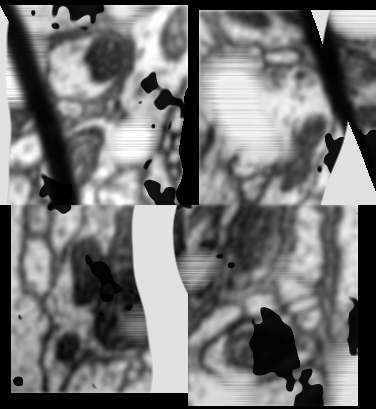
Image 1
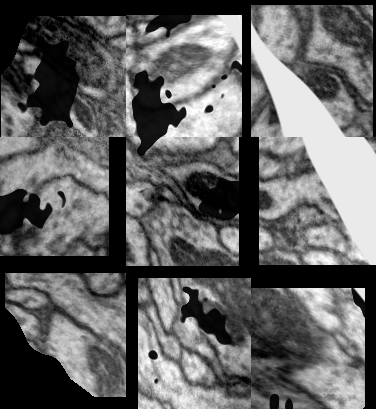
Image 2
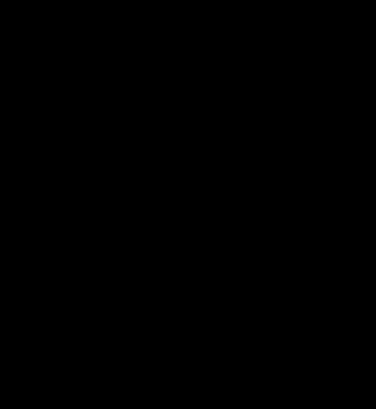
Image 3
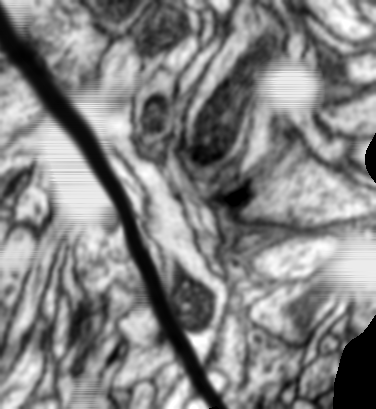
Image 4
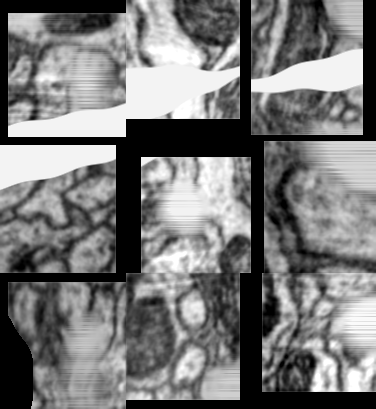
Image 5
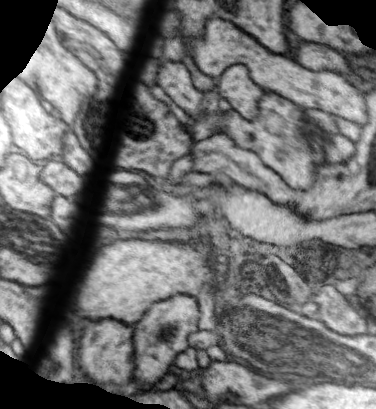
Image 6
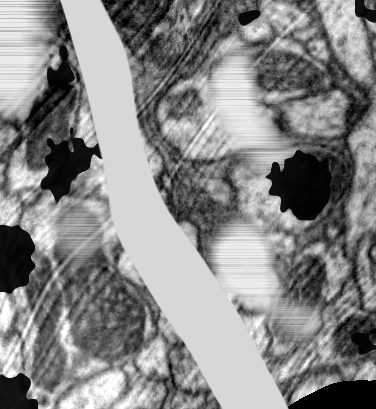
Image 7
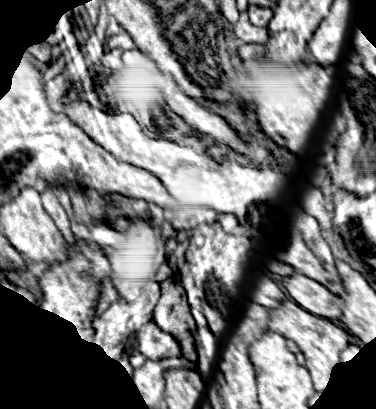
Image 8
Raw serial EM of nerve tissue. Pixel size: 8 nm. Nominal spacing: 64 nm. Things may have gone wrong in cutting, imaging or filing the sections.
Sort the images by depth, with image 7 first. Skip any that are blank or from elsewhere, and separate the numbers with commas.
7, 1, 2, 6, 5, 8, 4

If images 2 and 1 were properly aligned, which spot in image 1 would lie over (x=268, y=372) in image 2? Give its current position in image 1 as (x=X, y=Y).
(x=83, y=338)

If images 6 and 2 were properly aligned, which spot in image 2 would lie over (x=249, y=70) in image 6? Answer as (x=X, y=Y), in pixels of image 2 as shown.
(x=91, y=287)

